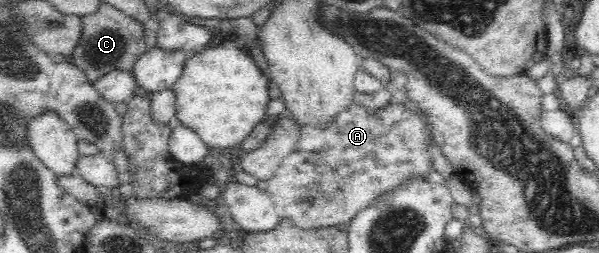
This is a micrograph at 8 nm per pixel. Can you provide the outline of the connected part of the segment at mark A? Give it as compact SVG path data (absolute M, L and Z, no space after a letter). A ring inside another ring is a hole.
M354 104L338 117L333 125L325 129L304 127L293 152L284 158L275 174L267 181L266 192L281 219L289 219L301 229L319 227L346 227L347 223L361 210L361 206L373 202L383 192L391 192L406 183L412 176L426 178L428 170L433 170L427 144L426 129L415 113L415 107L390 105L386 110L371 115Z

